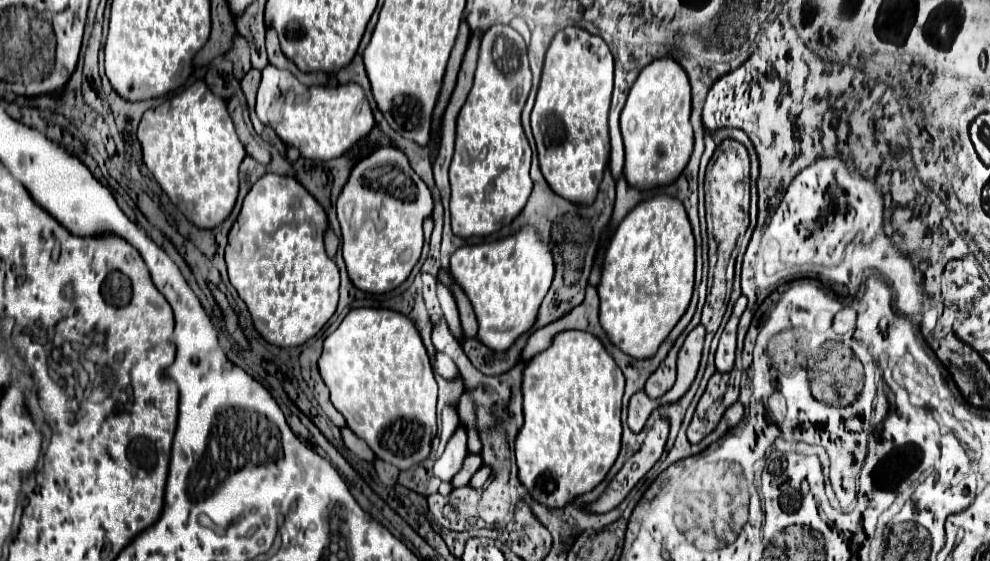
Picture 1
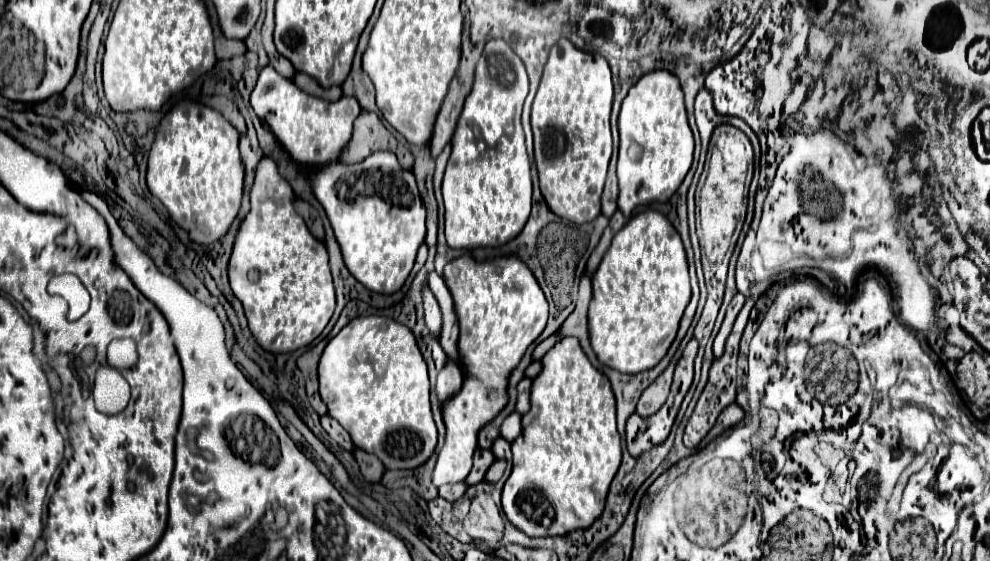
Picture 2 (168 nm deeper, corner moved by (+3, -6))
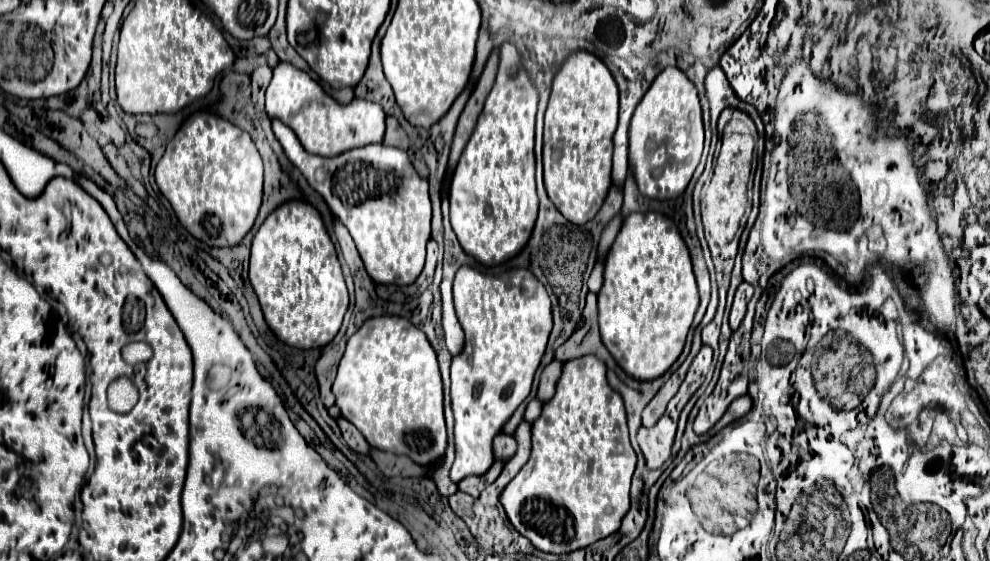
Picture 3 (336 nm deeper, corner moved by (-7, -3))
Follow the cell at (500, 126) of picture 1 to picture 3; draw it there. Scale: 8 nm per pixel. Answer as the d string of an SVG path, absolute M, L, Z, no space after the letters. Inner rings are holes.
M512 44L500 48L496 82L476 128L462 150L450 184L450 220L462 250L484 266L518 256L530 240L538 216L534 180L534 116L538 92Z

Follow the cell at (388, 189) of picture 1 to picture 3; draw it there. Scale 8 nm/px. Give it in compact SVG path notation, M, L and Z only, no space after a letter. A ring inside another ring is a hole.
M272 120L272 128L290 162L326 200L332 214L348 228L368 276L378 284L412 284L424 268L432 206L428 180L416 174L408 154L384 144L366 144L334 158L320 158L308 154L292 130L280 120Z

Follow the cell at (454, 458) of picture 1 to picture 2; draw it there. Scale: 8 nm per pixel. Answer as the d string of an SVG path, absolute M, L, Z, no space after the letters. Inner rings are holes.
M470 255L458 257L444 267L444 281L452 293L460 321L458 349L464 365L464 385L446 405L446 441L438 453L432 473L436 487L462 483L472 469L478 431L492 421L506 405L510 371L520 363L528 345L544 331L548 319L546 297L526 263L516 255L476 261Z

